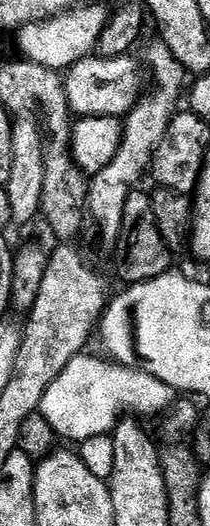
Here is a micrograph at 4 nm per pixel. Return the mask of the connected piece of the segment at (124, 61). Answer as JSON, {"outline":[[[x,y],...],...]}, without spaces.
{"outline":[[[133,54],[104,59],[91,55],[76,62],[64,75],[65,95],[71,112],[78,117],[116,115],[125,117],[143,98],[142,69]]]}

